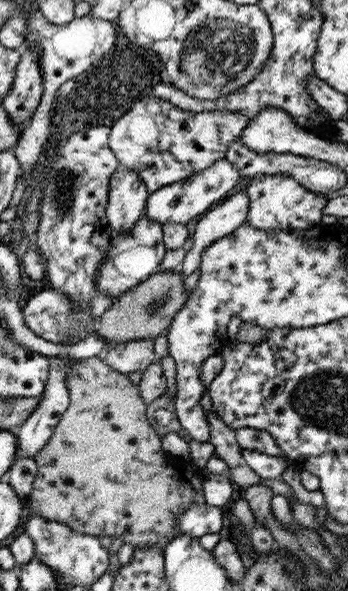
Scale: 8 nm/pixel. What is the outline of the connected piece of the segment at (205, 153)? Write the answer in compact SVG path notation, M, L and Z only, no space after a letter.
M152 96L151 108L131 108L130 112L113 123L108 142L116 157L120 159L121 166L134 170L150 194L174 182L188 180L193 174L204 172L214 162L224 160L232 142L240 138L243 129L250 122L251 118L242 112L210 110L197 114L181 110L163 98Z

